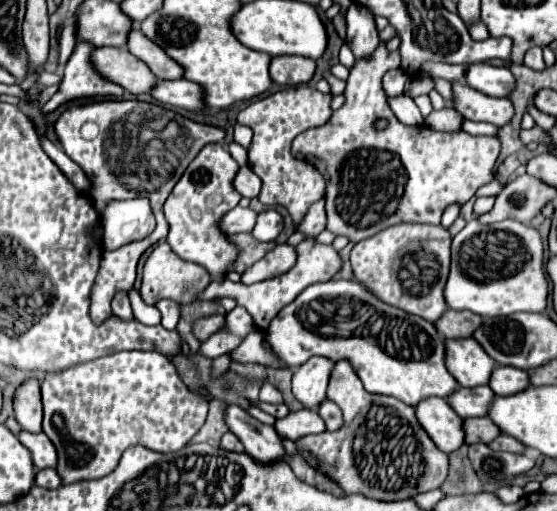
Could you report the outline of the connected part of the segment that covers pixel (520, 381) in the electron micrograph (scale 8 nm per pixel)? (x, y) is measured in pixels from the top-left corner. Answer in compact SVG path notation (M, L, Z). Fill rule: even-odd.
M496 367L490 377L490 387L496 395L514 395L530 385L530 375L514 367Z

